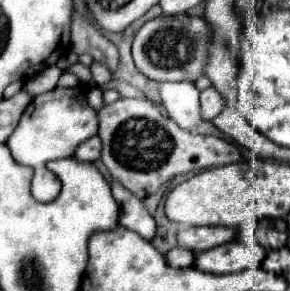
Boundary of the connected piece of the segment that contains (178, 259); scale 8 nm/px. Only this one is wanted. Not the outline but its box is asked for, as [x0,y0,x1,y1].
[165,247,195,267]

